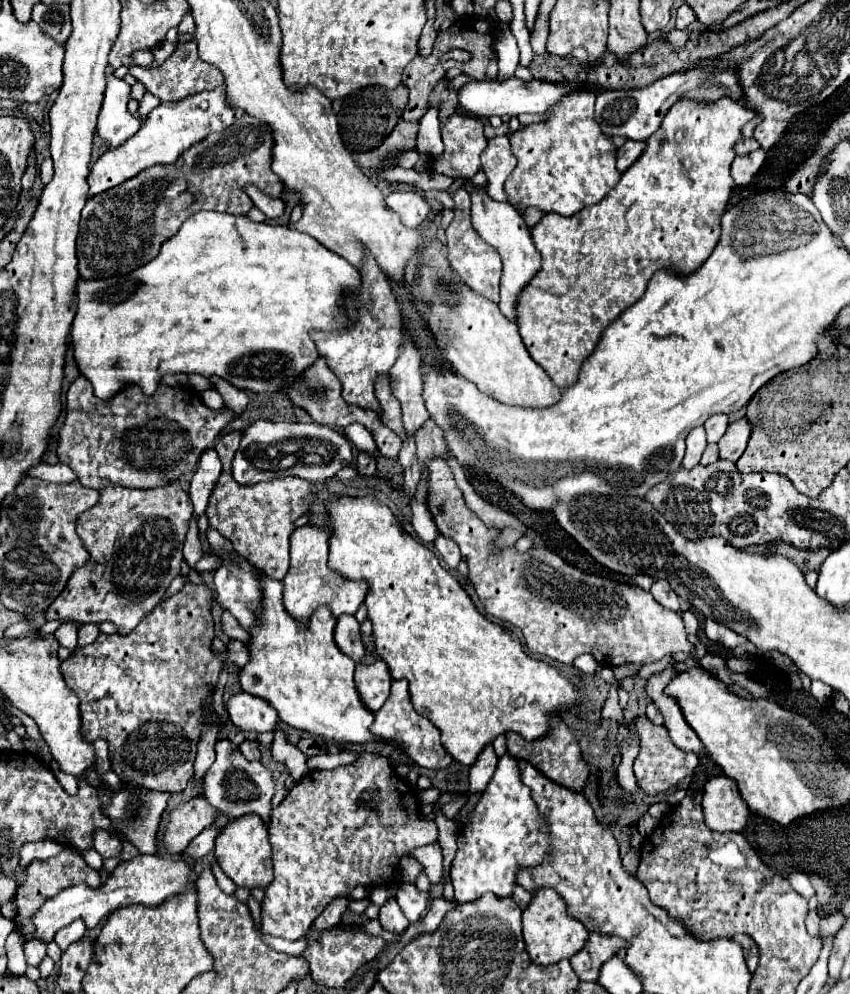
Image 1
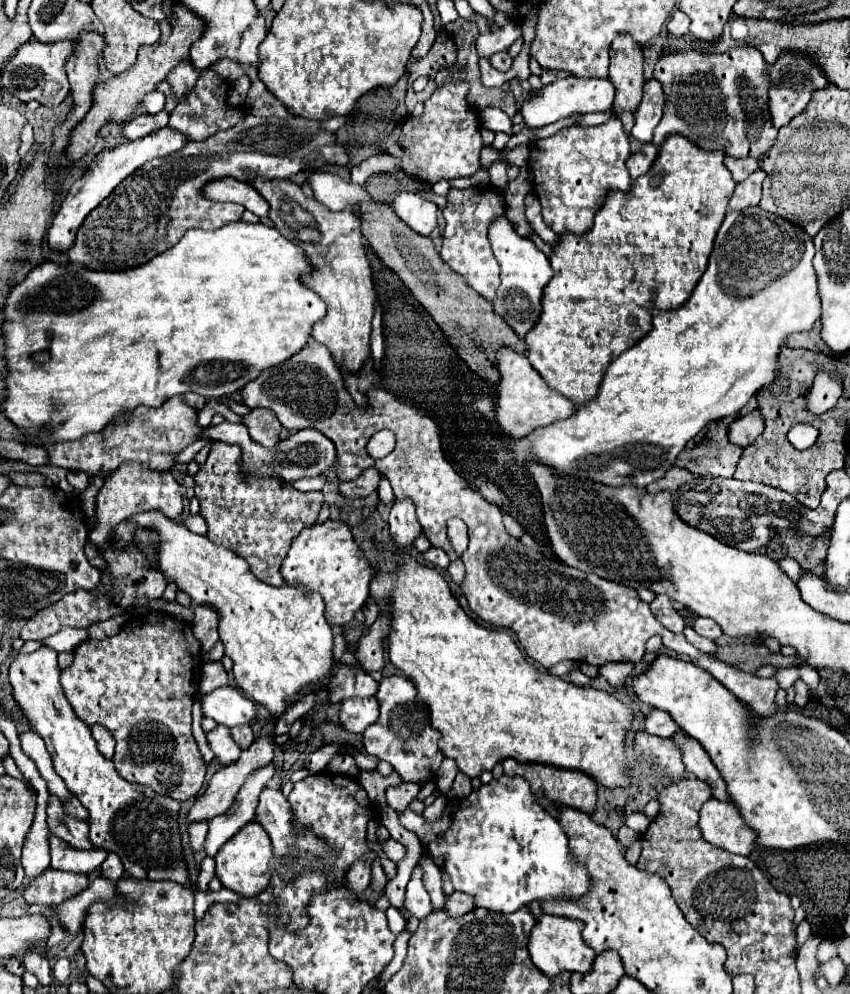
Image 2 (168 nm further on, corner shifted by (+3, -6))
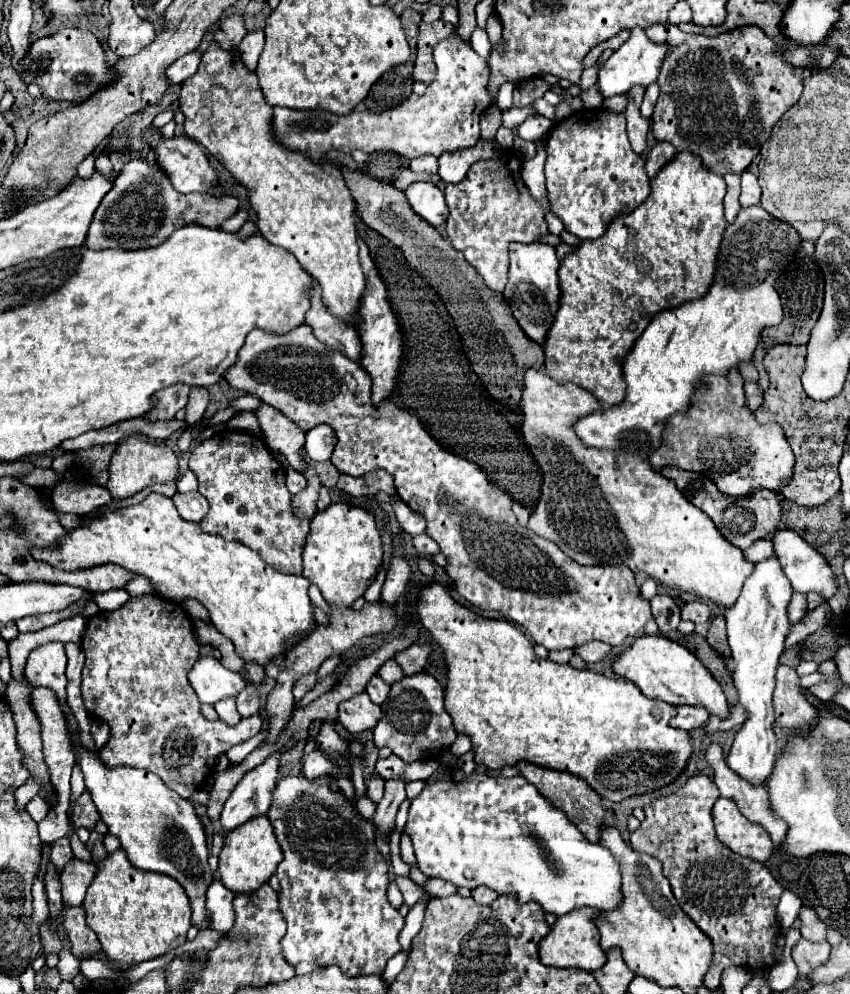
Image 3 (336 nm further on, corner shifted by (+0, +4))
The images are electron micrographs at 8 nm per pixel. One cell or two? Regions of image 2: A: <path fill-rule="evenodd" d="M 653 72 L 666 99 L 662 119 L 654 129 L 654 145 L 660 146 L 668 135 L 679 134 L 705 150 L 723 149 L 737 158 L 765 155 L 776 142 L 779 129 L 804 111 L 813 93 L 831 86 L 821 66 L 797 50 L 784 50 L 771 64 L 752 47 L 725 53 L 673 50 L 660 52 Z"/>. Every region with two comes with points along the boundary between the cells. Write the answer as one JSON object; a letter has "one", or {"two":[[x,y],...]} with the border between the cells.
{"A":{"two":[[767,64],[764,72],[769,82],[767,104],[771,122],[778,130]]}}

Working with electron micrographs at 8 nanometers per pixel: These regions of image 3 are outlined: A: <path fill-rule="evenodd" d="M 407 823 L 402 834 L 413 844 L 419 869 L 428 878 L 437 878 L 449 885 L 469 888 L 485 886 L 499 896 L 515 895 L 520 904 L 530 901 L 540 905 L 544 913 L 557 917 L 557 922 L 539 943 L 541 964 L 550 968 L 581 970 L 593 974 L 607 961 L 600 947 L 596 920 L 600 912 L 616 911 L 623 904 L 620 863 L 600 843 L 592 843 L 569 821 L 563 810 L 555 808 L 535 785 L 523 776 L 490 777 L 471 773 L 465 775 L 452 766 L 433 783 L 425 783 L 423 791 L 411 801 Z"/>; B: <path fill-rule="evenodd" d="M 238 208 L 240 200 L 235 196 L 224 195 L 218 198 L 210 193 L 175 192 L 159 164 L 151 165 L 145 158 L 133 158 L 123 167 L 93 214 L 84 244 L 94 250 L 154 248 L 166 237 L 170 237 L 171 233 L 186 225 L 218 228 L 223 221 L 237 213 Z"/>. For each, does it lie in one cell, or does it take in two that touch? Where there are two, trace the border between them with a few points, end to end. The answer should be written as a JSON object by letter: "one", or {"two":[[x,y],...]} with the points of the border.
{"A":{"two":[[599,912],[594,907],[582,906],[557,918]]},"B":"one"}

